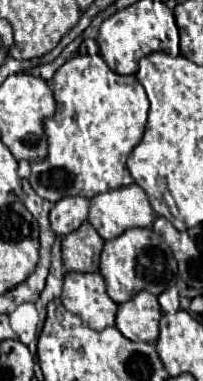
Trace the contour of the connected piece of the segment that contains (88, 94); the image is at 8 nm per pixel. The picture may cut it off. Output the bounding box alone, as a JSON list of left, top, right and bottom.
[28,55,148,203]

